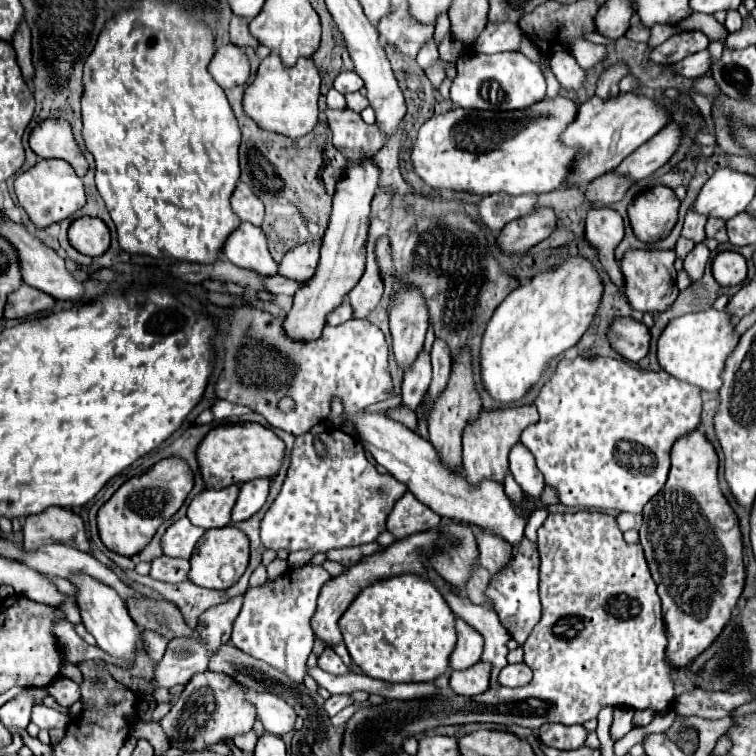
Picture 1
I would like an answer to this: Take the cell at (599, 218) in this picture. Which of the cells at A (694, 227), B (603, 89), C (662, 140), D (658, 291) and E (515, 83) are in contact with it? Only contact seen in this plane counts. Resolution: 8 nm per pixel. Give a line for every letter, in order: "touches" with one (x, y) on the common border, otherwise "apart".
A: apart
B: apart
C: apart
D: touches (623, 277)
E: apart

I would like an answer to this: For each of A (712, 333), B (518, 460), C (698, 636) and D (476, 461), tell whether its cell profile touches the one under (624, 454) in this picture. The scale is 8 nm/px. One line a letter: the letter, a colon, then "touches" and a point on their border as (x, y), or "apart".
A: touches (683, 381)
B: touches (535, 462)
C: touches (669, 468)
D: touches (531, 425)

